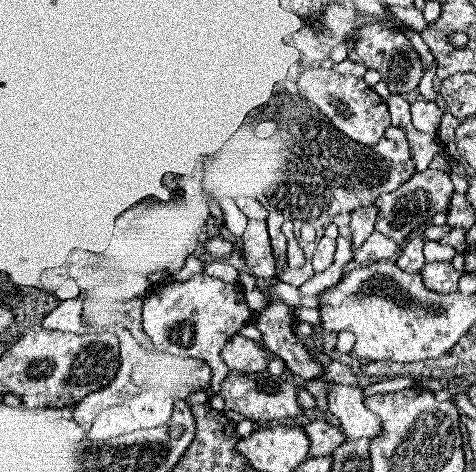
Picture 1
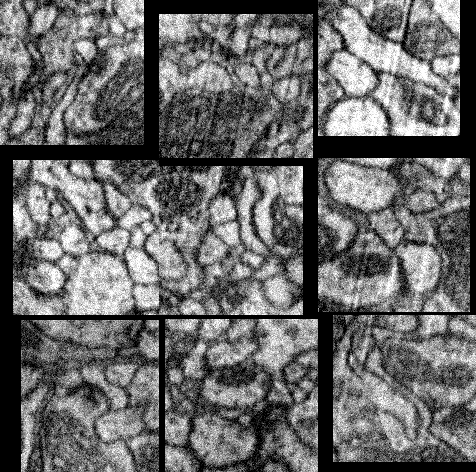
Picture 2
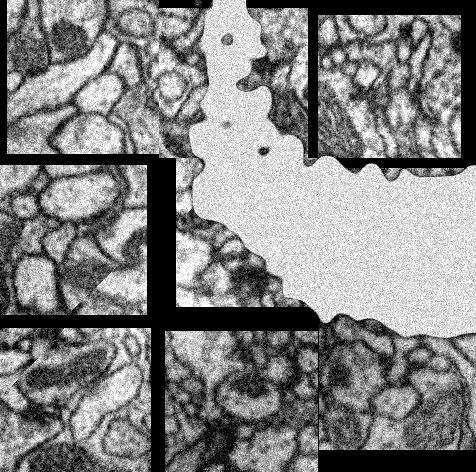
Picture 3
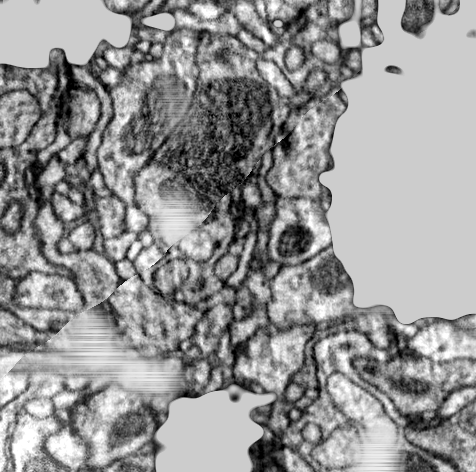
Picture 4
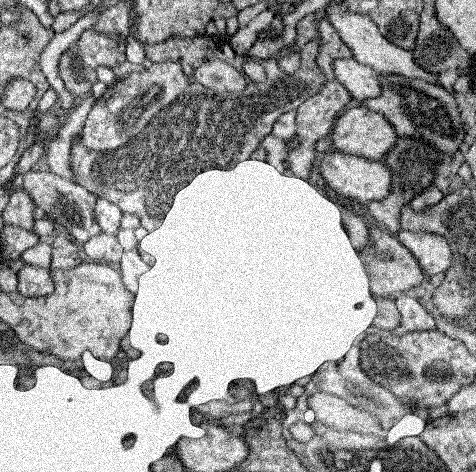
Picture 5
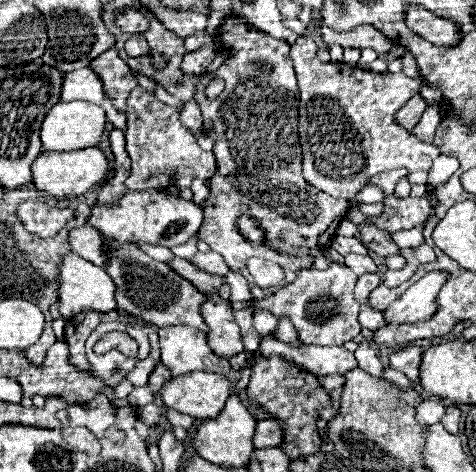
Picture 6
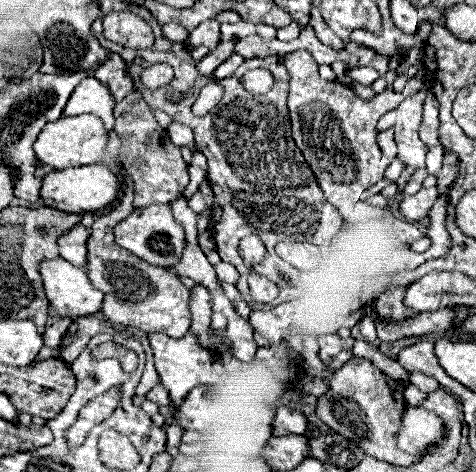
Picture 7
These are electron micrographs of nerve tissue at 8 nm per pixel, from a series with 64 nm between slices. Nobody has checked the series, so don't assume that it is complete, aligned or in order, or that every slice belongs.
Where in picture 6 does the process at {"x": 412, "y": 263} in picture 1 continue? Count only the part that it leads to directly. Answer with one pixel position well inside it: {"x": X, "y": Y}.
{"x": 379, "y": 241}

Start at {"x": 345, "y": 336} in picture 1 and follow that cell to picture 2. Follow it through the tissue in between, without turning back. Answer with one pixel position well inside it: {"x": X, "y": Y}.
{"x": 151, "y": 348}

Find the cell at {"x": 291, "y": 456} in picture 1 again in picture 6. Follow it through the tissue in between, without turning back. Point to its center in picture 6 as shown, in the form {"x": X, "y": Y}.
{"x": 228, "y": 441}

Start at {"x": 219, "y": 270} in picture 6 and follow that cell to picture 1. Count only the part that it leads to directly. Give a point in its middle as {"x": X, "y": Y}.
{"x": 259, "y": 259}

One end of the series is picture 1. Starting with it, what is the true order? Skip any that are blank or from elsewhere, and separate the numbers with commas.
1, 5, 2, 3, 4, 7, 6

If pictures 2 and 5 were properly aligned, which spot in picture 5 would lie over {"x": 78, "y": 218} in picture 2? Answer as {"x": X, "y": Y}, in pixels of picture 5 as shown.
{"x": 68, "y": 228}

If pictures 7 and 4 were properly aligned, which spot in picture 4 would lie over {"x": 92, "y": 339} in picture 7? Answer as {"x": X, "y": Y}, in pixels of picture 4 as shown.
{"x": 364, "y": 334}

